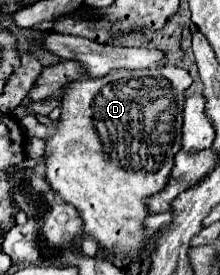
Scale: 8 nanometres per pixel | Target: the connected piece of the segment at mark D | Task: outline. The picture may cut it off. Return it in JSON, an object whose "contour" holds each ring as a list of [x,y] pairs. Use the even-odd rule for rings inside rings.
{"contour":[[[155,66],[147,70],[119,70],[103,78],[69,82],[61,92],[61,118],[57,124],[43,126],[33,116],[19,122],[27,138],[45,140],[45,178],[59,196],[73,204],[83,220],[83,232],[97,238],[107,250],[123,250],[131,258],[141,256],[145,244],[139,242],[141,224],[147,218],[143,200],[165,188],[173,158],[181,150],[183,90],[189,86],[183,68]]]}

